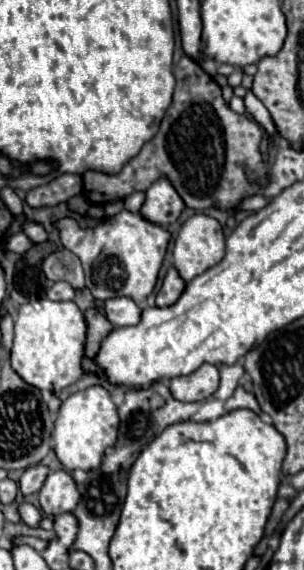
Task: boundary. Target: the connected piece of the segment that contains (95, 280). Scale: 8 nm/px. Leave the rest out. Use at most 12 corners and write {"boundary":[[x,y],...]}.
{"boundary":[[127,210],[59,222],[99,300],[153,292],[169,232]]}

